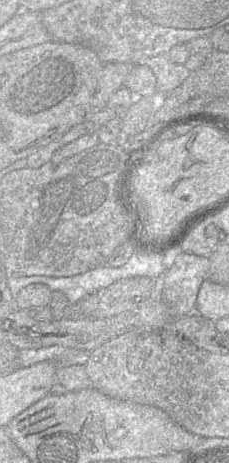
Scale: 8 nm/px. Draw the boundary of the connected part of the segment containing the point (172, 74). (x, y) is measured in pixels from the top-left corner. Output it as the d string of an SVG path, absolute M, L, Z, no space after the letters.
M169 53L150 57L144 61L144 64L153 71L158 95L170 93L181 85L191 72L184 64L172 62Z

